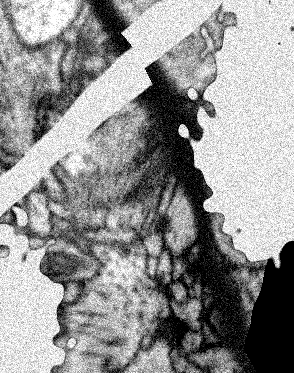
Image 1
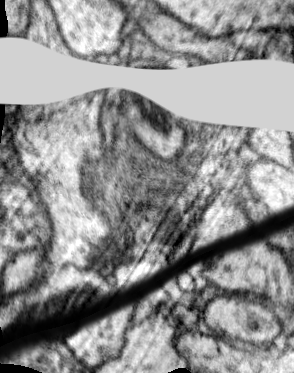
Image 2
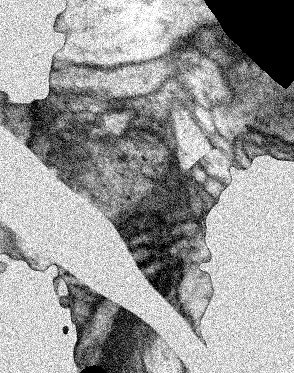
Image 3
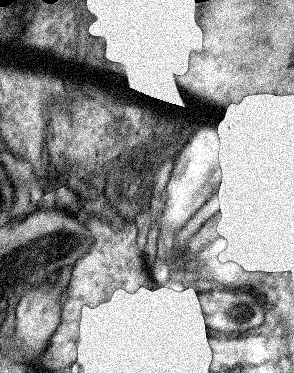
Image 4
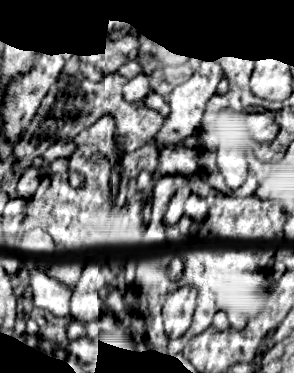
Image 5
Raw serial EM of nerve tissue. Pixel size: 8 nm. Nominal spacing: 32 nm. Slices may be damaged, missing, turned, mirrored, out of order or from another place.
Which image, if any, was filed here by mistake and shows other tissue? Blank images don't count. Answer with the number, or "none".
5

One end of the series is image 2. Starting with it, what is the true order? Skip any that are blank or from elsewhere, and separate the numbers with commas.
2, 1, 4, 3

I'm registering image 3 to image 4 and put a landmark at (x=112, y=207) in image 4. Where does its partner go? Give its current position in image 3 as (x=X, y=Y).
(x=175, y=224)

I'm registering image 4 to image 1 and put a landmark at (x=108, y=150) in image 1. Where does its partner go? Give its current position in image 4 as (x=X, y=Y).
(x=83, y=137)

